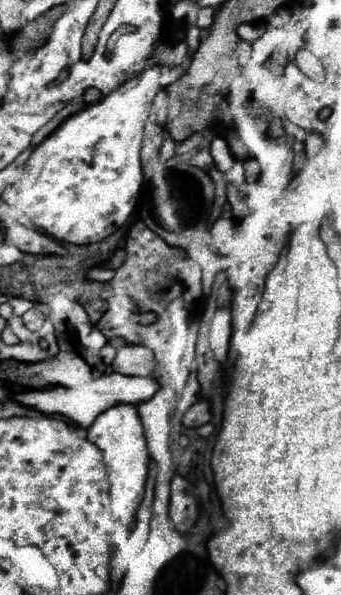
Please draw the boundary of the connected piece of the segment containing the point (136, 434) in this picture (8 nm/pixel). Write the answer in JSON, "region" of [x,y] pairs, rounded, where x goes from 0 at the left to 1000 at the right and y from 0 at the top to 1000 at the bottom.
{"region":[[[343,679],[308,689],[279,703],[279,709],[255,719],[255,736],[296,753],[302,773],[320,793],[320,834],[326,834],[326,861],[337,874],[361,884],[384,887],[396,874],[396,861],[425,834],[425,803],[437,783],[431,743],[419,733],[419,713],[408,706],[402,686],[384,679]]]}

